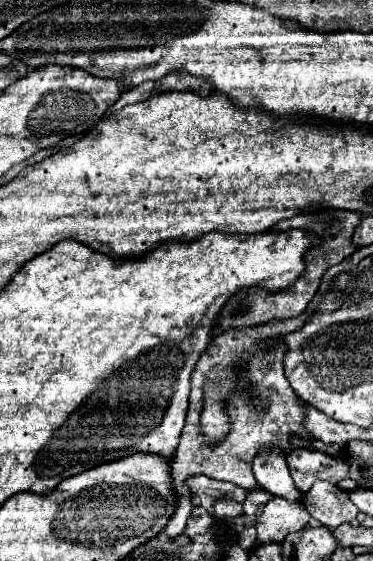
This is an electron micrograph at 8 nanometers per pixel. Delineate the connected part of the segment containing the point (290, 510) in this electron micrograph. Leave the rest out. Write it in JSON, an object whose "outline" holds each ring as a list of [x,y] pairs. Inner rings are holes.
{"outline":[[[272,497],[262,515],[258,517],[258,541],[256,545],[282,543],[288,533],[302,531],[308,525],[310,515],[300,501],[288,501],[284,497]]]}

